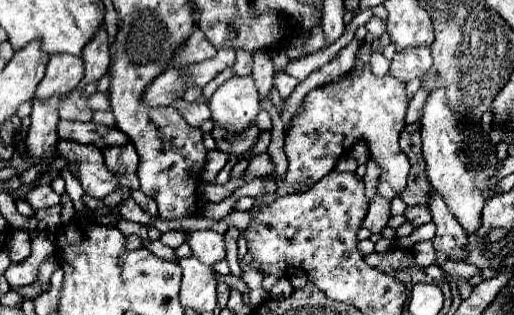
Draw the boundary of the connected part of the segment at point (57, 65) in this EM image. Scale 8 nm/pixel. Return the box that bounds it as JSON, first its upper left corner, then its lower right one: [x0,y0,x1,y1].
[36,54,82,100]

